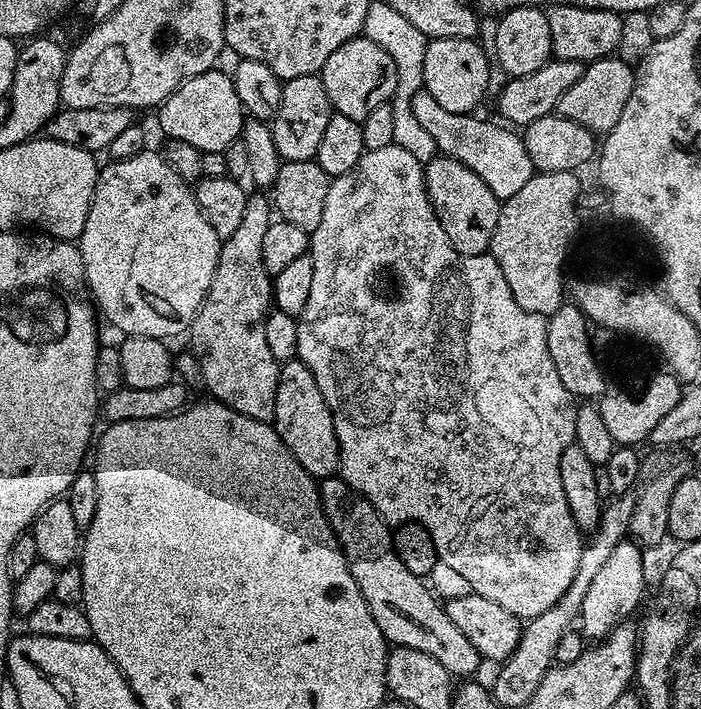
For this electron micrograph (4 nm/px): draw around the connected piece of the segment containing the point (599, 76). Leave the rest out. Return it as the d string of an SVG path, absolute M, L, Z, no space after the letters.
M613 54L596 60L585 67L582 78L562 94L556 104L556 112L570 118L593 134L606 134L618 126L618 118L622 118L622 110L626 110L626 102L632 97L632 87L636 85L636 72L633 65L621 60L619 55Z

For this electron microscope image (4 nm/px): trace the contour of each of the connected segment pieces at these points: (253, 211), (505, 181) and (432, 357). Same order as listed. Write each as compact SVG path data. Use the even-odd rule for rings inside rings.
M254 194L247 197L246 208L243 211L242 222L235 228L234 234L222 240L220 245L220 253L218 254L218 266L214 270L214 278L210 282L210 290L206 294L204 304L200 308L200 313L196 315L196 321L193 322L190 329L190 337L192 336L192 348L195 363L198 365L199 379L204 379L204 384L209 388L211 395L215 399L224 403L224 407L238 410L239 416L249 416L254 422L268 422L274 417L274 402L276 401L276 391L280 385L280 366L281 361L274 358L274 354L270 354L270 346L266 342L266 318L270 309L273 307L272 299L272 281L273 277L268 275L266 266L262 266L262 237L266 235L266 230L272 225L274 219L274 209L271 199L264 194Z
M424 89L414 94L410 108L426 134L434 139L437 151L454 157L468 169L474 170L497 198L507 195L506 186L517 188L525 185L535 173L530 156L526 152L523 137L511 127L497 121L494 123L478 120L478 116L474 114L454 115L452 111L443 109L435 101L434 96Z
M392 143L390 146L382 146L382 150L365 150L354 170L335 177L329 183L328 193L326 194L326 207L322 210L322 222L318 222L318 226L310 234L310 255L314 262L314 278L310 285L310 298L306 302L306 310L302 310L302 314L296 322L298 326L298 350L296 355L310 370L310 374L314 374L314 382L318 382L318 390L322 390L322 398L326 398L326 402L332 411L334 430L336 431L338 446L340 447L339 475L342 479L351 488L358 490L358 494L365 496L374 506L374 510L378 510L380 517L389 526L402 524L421 524L426 526L426 530L430 530L430 538L434 538L438 559L446 562L446 566L450 566L453 570L458 570L458 574L462 574L462 578L466 578L466 582L470 582L475 595L482 598L490 598L490 602L498 602L498 606L503 606L506 610L510 610L510 614L519 616L521 621L527 622L533 620L538 614L546 614L546 610L550 610L570 590L570 584L574 582L574 574L578 574L578 558L582 554L585 545L585 541L582 539L582 530L574 522L574 514L570 514L570 506L566 502L566 490L562 490L562 474L560 473L562 454L573 444L576 438L576 410L578 404L572 392L562 382L562 378L554 364L554 358L550 356L547 319L534 314L530 310L524 310L522 306L518 306L518 302L506 282L506 274L502 274L502 266L498 266L495 258L490 254L483 256L462 254L452 245L450 238L446 238L446 230L442 230L442 222L438 222L438 214L428 197L428 187L424 181L424 169L425 165L418 158L414 158L414 154L402 150L402 146ZM387 268L392 271L392 276L396 279L397 286L400 287L400 293L397 294L396 300L380 300L375 286L372 285L376 280L376 275L379 272L386 271Z

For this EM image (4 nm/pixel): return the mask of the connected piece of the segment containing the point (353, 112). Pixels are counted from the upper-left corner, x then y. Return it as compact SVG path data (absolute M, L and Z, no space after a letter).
M361 34L350 42L342 42L330 58L326 58L326 66L318 74L322 86L326 90L326 98L332 104L332 111L337 116L364 120L370 110L389 103L396 94L396 63L378 42L370 42Z

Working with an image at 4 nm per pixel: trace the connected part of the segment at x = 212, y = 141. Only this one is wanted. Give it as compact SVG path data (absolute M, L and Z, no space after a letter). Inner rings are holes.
M209 70L182 82L159 105L160 128L168 140L190 142L201 154L206 152L223 152L234 141L241 139L244 131L246 113L234 90L234 82L226 71Z

